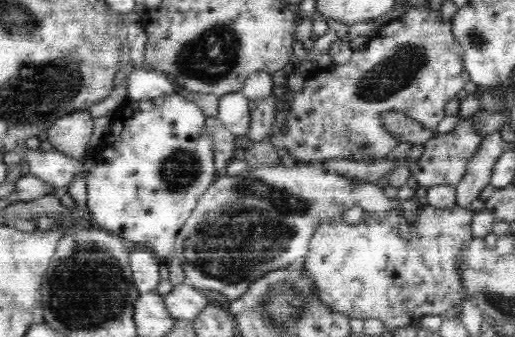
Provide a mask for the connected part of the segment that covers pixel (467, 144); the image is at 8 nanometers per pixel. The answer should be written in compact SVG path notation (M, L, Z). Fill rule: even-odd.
M471 118L461 119L451 132L444 134L438 133L433 139L425 143L423 155L414 162L404 160L404 166L409 168L412 175L421 187L429 187L434 185L457 185L465 171L467 171L467 163L471 161L471 157L477 153L481 139L485 134L481 134Z

